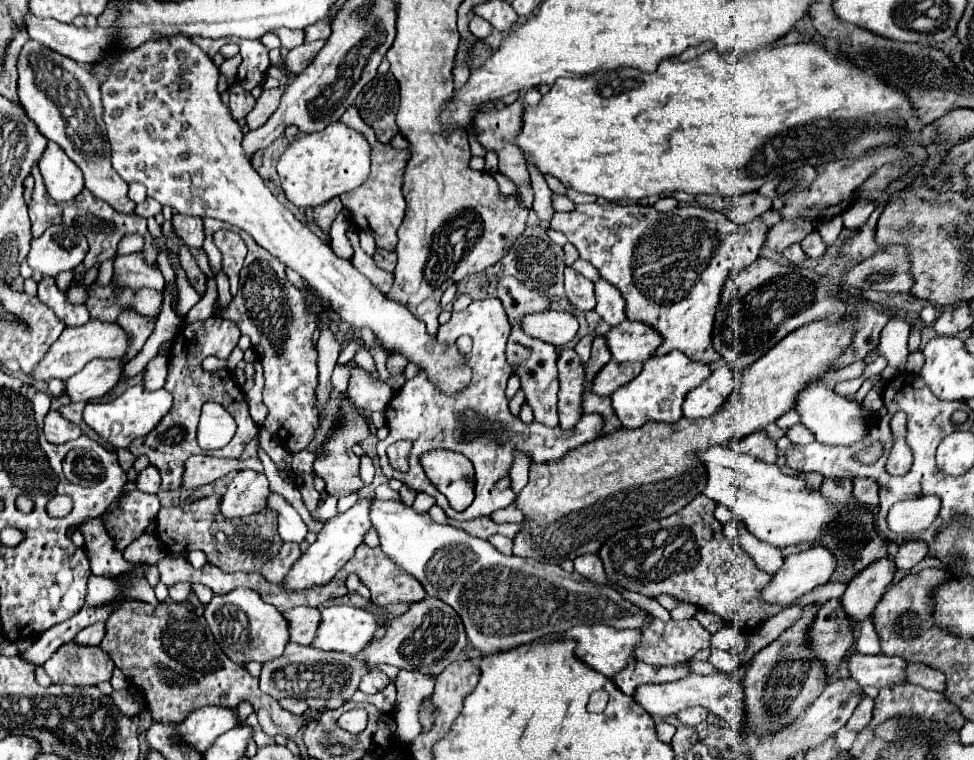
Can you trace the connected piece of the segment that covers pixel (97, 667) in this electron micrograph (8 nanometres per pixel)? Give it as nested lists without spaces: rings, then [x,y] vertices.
[[[75,642],[63,644],[45,664],[47,676],[55,684],[83,684],[95,686],[111,678],[113,660],[99,646],[79,646]]]

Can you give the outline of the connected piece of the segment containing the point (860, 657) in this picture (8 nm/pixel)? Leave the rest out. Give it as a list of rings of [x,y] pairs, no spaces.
[[[853,652],[847,658],[847,666],[851,676],[861,686],[875,686],[885,688],[889,684],[905,682],[905,666],[907,662],[901,658],[889,658],[885,654],[869,656],[861,652]]]

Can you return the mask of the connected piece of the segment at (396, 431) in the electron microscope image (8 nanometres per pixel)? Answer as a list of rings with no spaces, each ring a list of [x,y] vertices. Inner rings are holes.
[[[485,298],[485,300],[475,300],[471,306],[463,312],[453,312],[449,322],[439,326],[437,338],[441,342],[453,342],[461,334],[469,334],[473,338],[473,350],[469,354],[469,364],[473,368],[473,382],[471,386],[457,398],[449,398],[441,394],[429,380],[425,372],[419,372],[413,380],[407,380],[401,390],[393,396],[393,400],[387,406],[387,428],[389,436],[377,444],[377,454],[379,454],[379,464],[383,468],[383,474],[387,478],[397,478],[411,486],[415,490],[415,478],[423,472],[423,466],[419,462],[423,452],[437,450],[437,448],[447,448],[447,450],[457,450],[465,454],[473,466],[475,466],[475,500],[471,506],[463,512],[457,510],[447,510],[447,504],[439,504],[449,518],[455,520],[469,520],[477,518],[483,514],[493,514],[499,508],[507,508],[513,500],[515,494],[511,488],[499,492],[493,488],[493,484],[509,474],[513,454],[511,450],[517,448],[523,454],[531,456],[533,462],[555,462],[561,456],[565,456],[569,450],[575,450],[595,438],[601,436],[601,416],[581,416],[577,426],[571,430],[563,430],[561,426],[549,428],[545,424],[533,422],[529,428],[523,426],[521,420],[513,418],[509,414],[509,400],[505,398],[505,386],[509,376],[513,374],[507,360],[505,360],[505,344],[509,336],[509,322],[507,314],[497,298]],[[397,440],[411,440],[413,450],[409,454],[409,470],[401,472],[395,470],[389,464],[387,458],[387,446],[391,446]]]

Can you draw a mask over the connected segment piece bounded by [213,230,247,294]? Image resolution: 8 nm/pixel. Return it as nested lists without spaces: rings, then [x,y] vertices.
[[[219,230],[213,234],[215,246],[221,250],[223,256],[223,272],[229,276],[231,282],[231,294],[237,294],[237,284],[239,284],[239,270],[243,266],[243,258],[247,254],[245,242],[241,240],[239,234],[229,232],[229,230]]]

